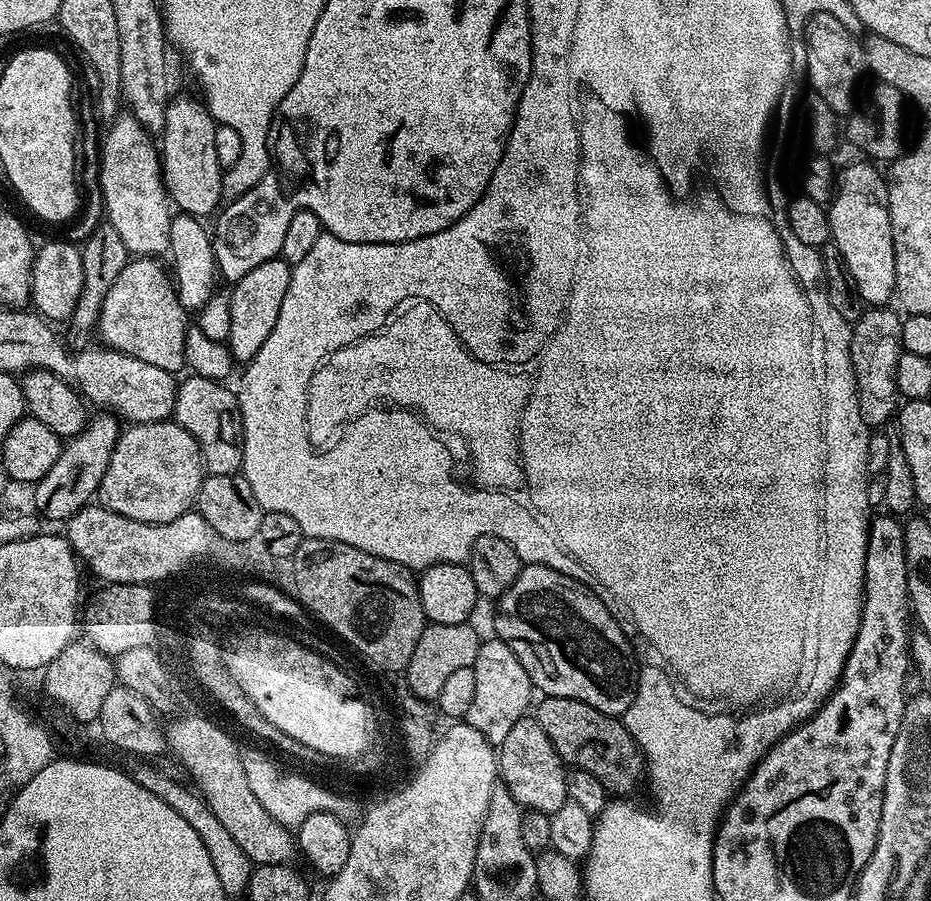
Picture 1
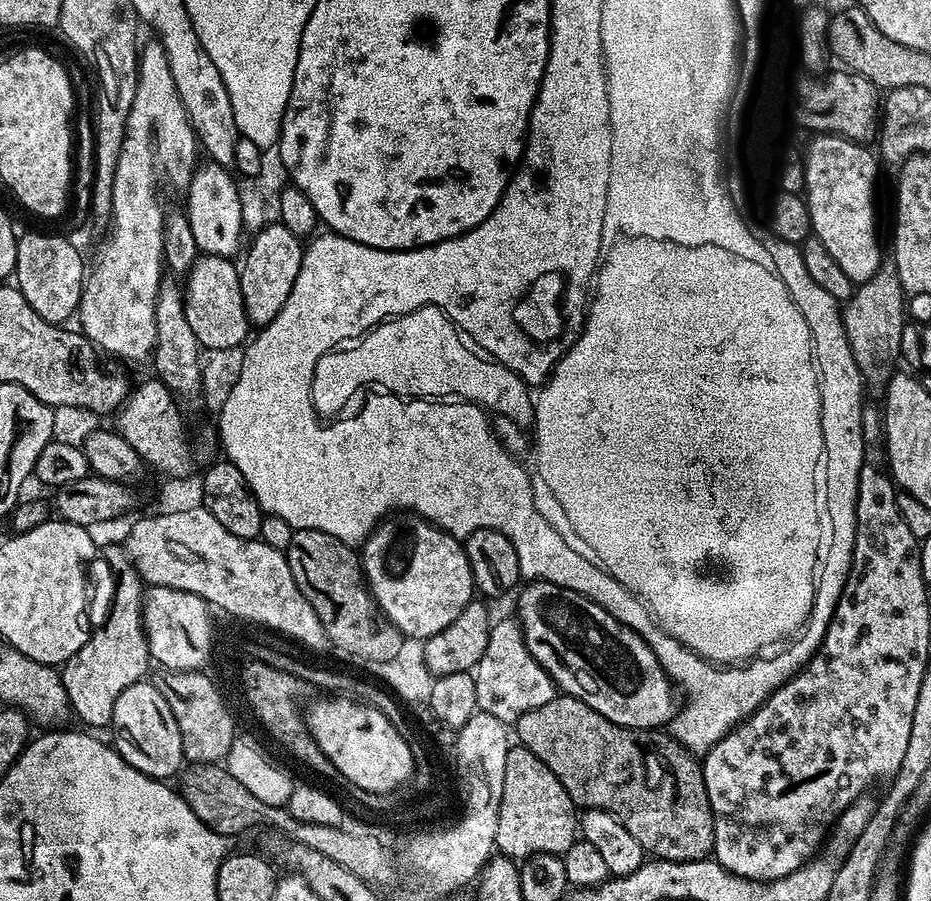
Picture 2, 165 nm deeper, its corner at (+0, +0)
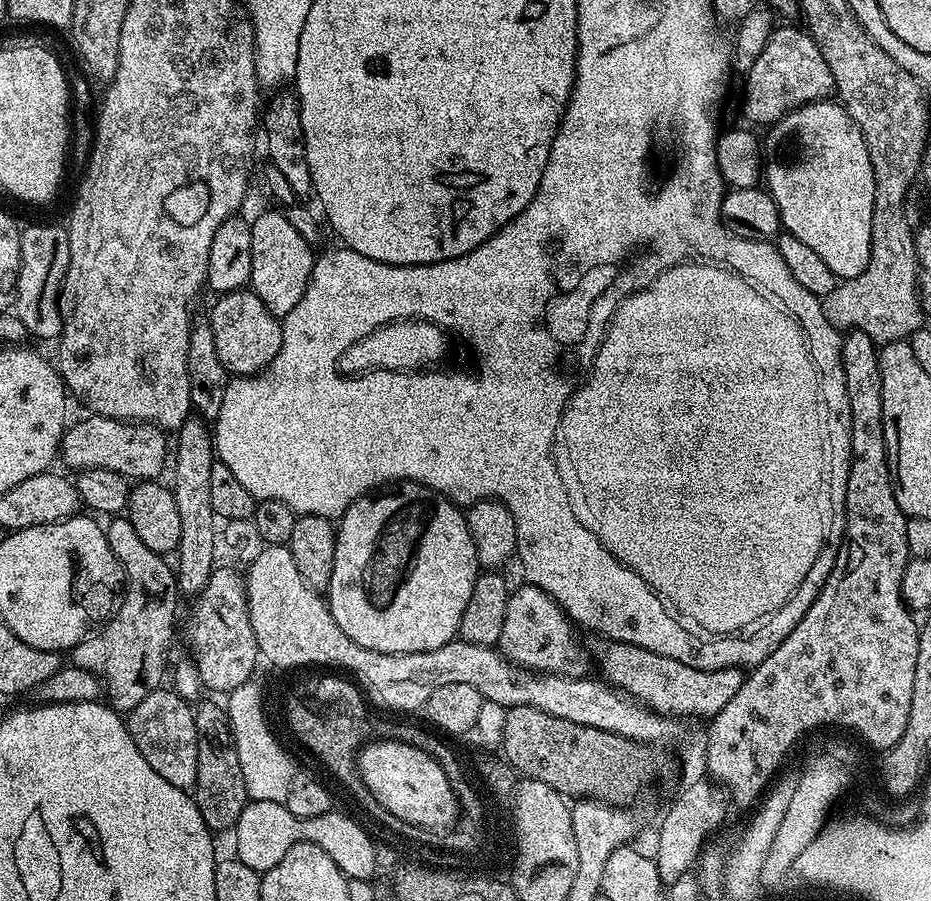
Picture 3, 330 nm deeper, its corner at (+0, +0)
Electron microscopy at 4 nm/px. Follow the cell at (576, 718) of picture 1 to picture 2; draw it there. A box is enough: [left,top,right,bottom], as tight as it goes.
[514,694,714,863]

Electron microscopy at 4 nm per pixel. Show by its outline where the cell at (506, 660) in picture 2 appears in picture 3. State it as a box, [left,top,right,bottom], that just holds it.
[498,582,590,677]

